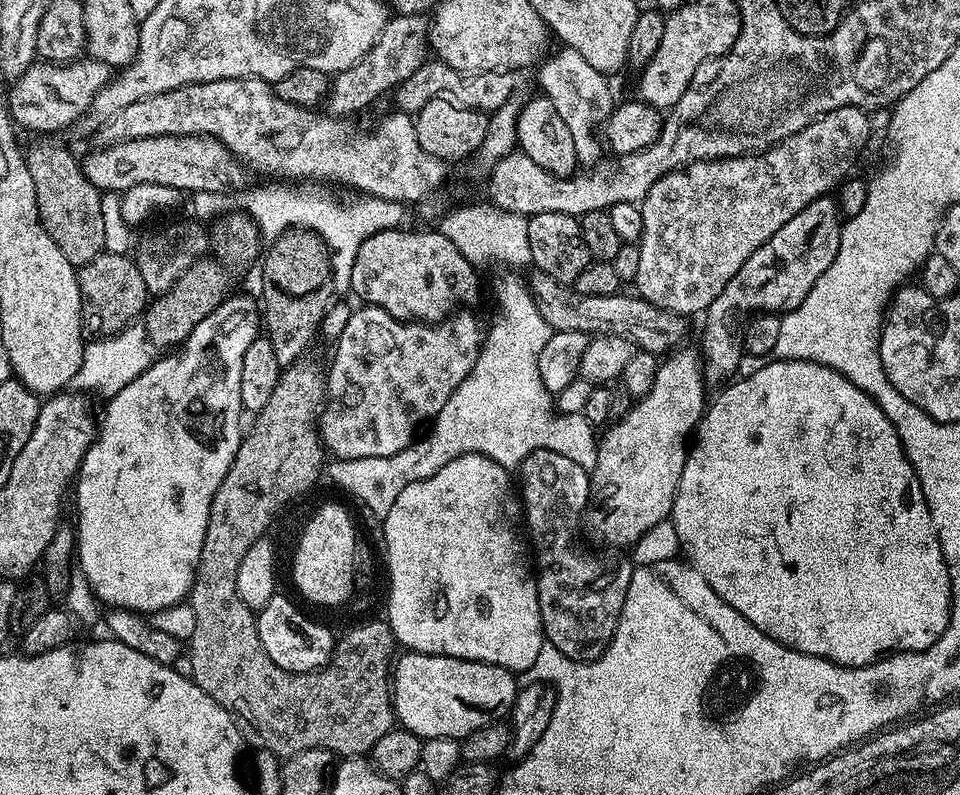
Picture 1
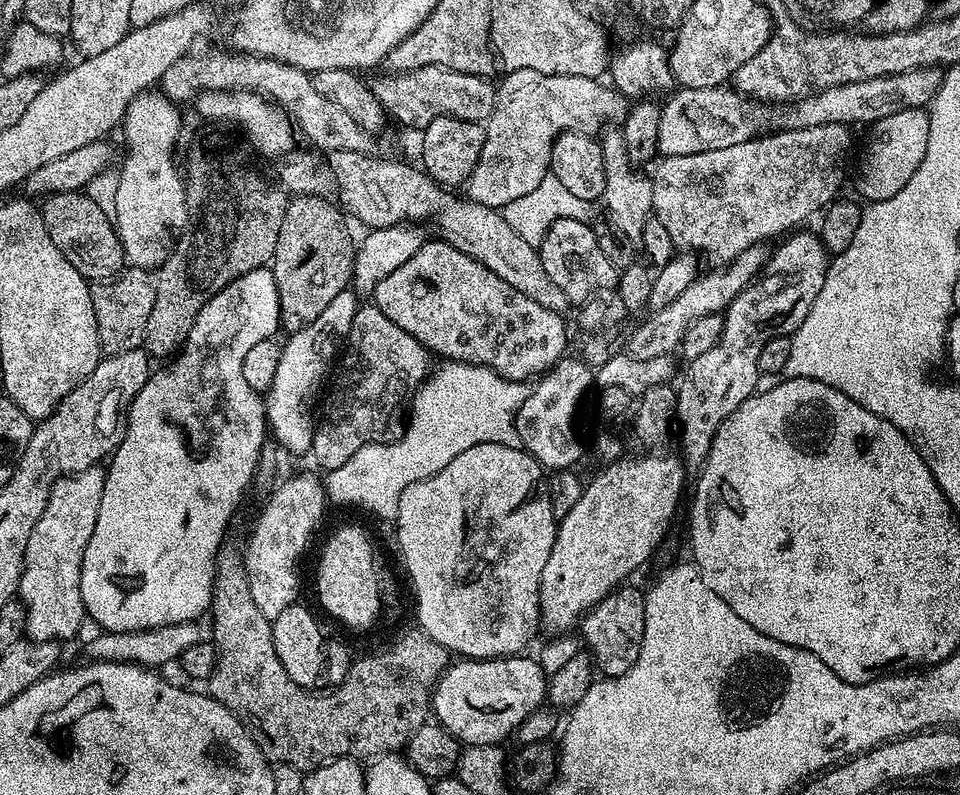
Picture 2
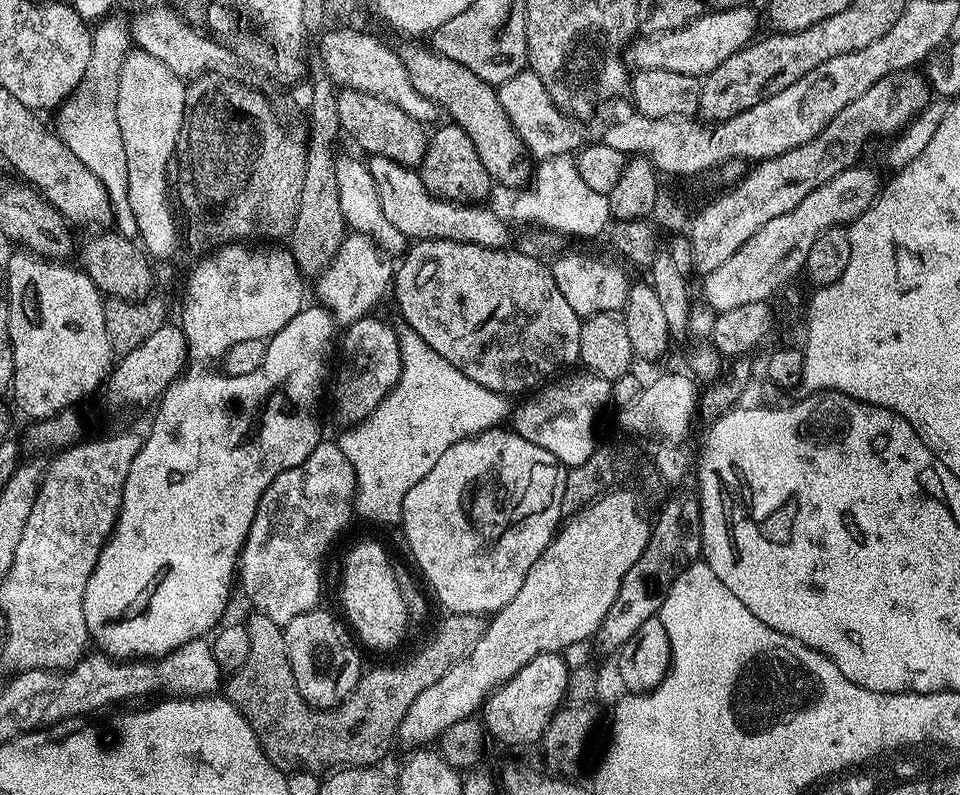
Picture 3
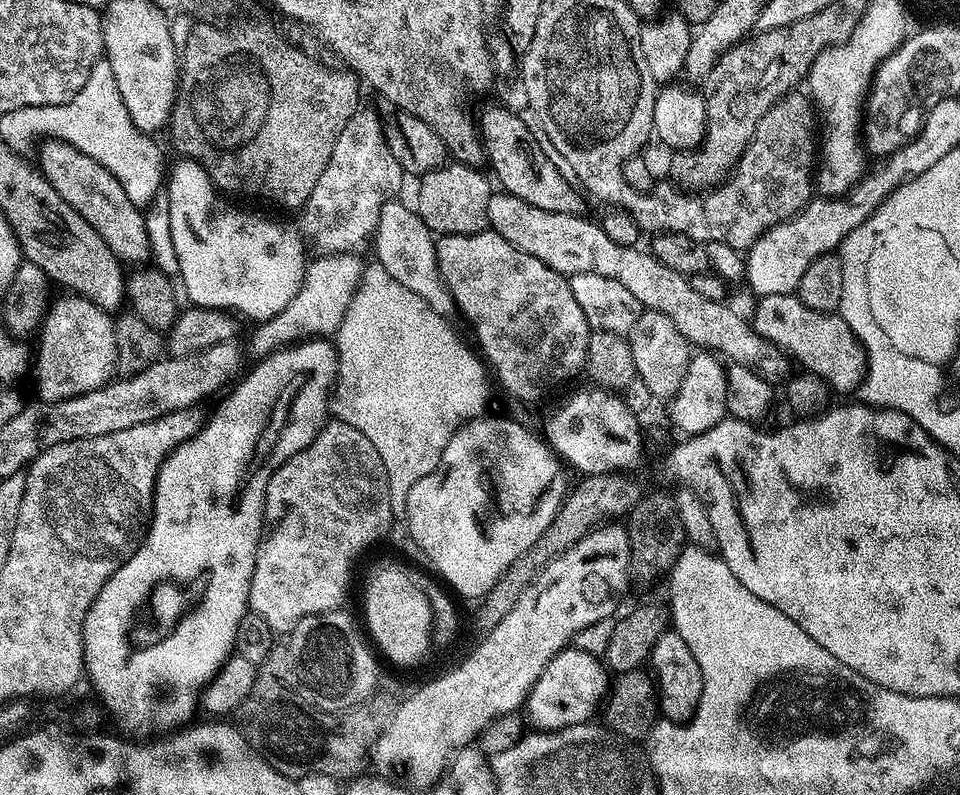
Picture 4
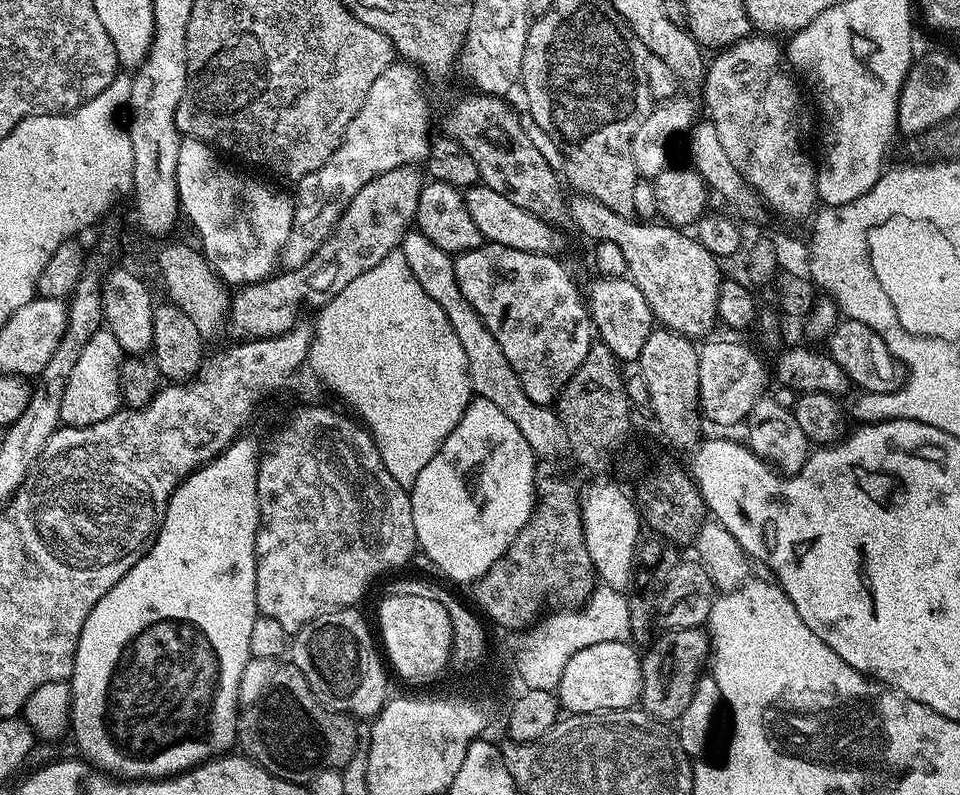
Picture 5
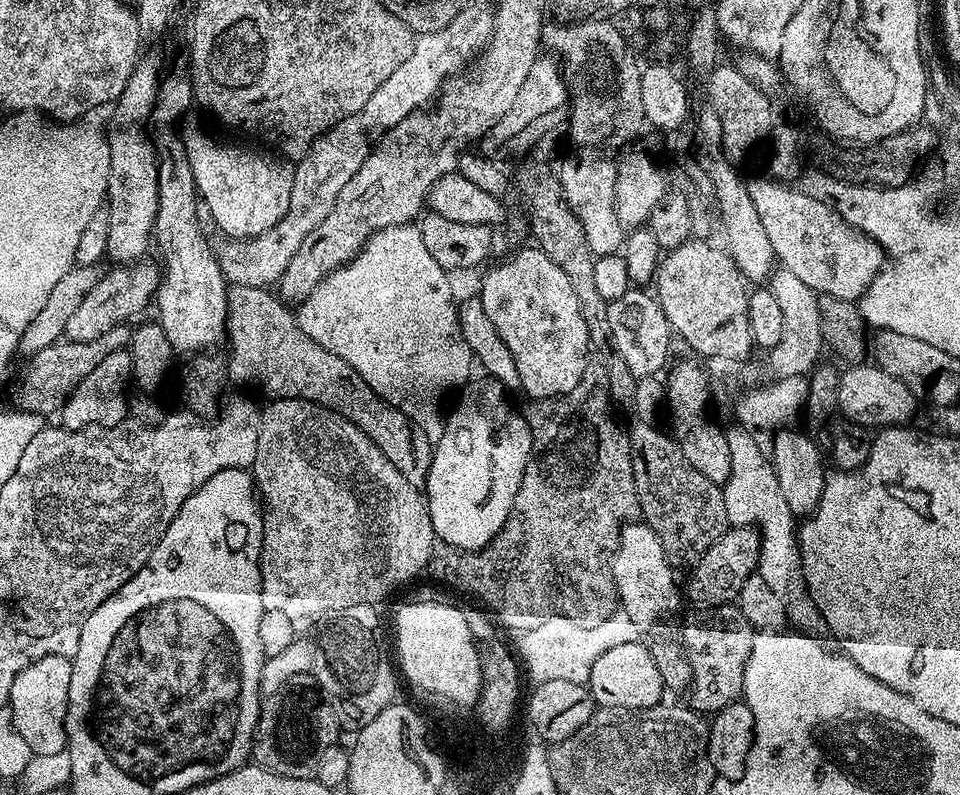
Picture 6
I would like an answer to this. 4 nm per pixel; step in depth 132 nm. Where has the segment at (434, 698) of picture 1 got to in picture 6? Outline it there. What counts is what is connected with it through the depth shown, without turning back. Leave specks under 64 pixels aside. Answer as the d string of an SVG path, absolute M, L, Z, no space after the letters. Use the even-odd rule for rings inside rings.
M631 638L625 639L622 646L614 646L594 662L586 685L593 700L602 708L625 708L638 712L641 708L652 708L665 699L664 676L658 674L654 666L651 647L646 643L635 644Z

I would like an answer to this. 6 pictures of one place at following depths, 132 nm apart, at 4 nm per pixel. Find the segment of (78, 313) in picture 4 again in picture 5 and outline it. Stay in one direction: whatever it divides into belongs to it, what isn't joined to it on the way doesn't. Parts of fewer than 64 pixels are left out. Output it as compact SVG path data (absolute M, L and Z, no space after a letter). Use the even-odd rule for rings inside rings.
M101 330L86 342L82 354L78 354L78 362L74 362L74 370L70 370L70 378L66 378L66 390L62 390L61 425L70 428L94 426L94 422L106 422L106 418L121 411L121 359L118 338L114 338L112 332Z

